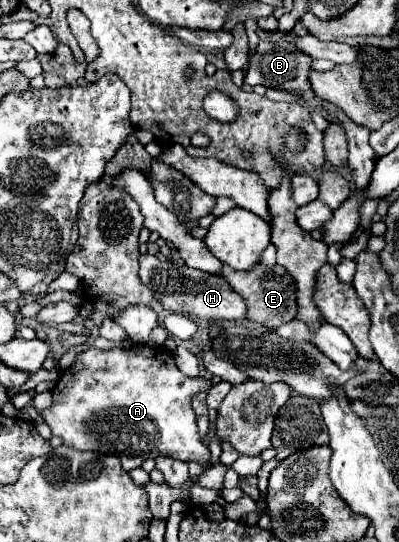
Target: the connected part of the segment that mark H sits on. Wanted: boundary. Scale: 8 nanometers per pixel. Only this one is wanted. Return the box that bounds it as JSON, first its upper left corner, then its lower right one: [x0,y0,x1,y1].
[139,255,247,321]

